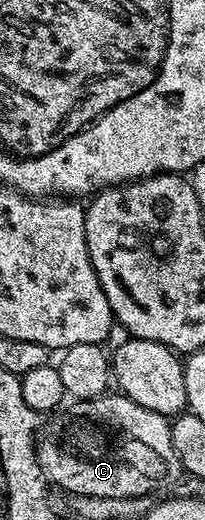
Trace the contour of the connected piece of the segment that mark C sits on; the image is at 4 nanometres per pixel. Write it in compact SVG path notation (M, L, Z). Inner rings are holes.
M106 393L72 406L65 416L54 414L35 439L41 474L54 488L91 497L152 496L153 491L182 478L181 462L175 457L175 445L171 445L171 423L166 416L151 413L120 393Z

